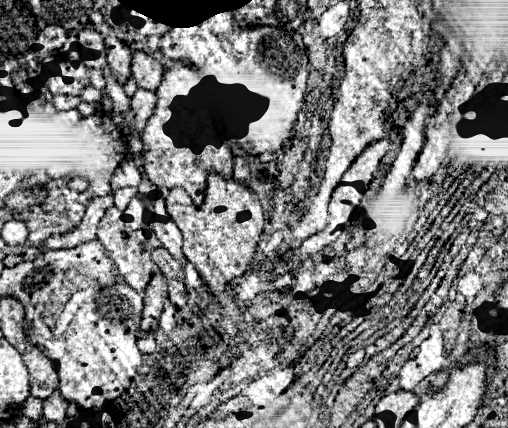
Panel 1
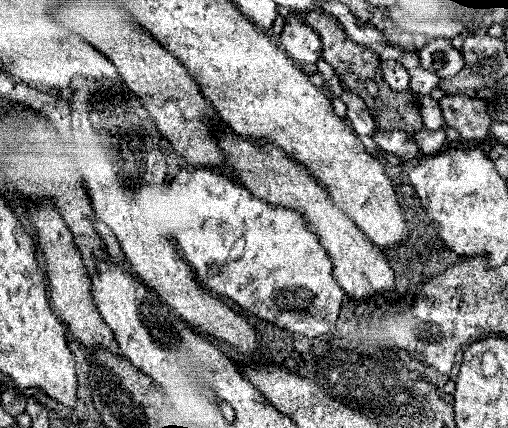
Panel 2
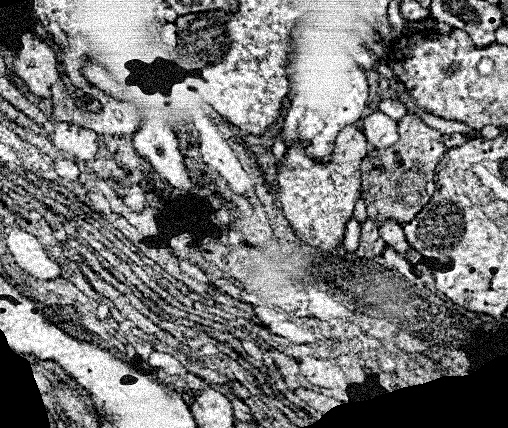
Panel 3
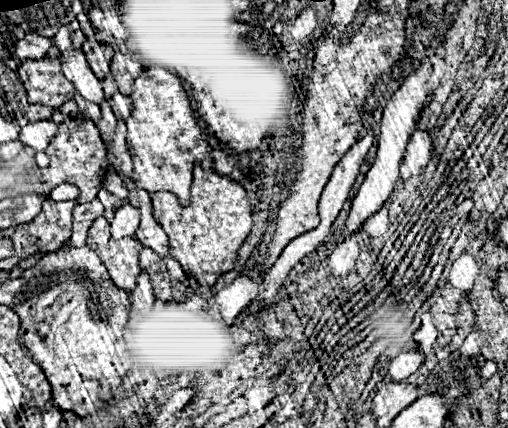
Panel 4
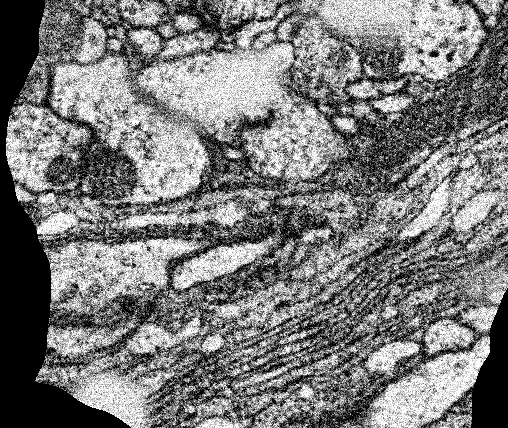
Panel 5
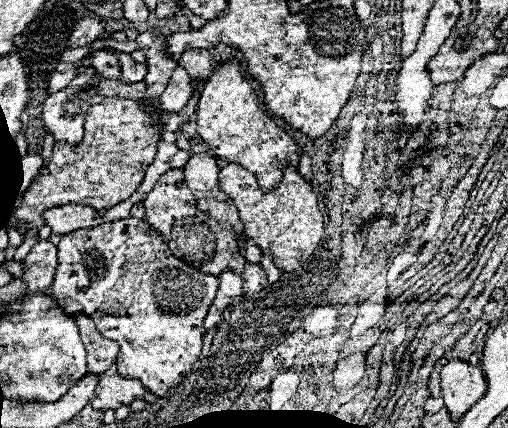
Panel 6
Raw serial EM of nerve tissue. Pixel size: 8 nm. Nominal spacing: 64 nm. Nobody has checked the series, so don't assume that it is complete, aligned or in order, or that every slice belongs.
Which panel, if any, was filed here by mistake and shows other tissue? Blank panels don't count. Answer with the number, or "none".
2

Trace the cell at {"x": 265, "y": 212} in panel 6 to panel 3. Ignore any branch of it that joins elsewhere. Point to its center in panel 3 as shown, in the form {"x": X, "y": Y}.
{"x": 316, "y": 199}

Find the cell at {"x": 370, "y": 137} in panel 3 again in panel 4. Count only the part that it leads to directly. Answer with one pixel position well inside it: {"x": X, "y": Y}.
{"x": 127, "y": 221}

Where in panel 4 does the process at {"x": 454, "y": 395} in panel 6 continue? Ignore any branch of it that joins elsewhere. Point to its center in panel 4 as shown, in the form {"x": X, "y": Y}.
{"x": 390, "y": 399}

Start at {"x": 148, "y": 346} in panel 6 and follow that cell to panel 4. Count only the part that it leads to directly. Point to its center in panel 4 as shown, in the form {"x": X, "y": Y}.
{"x": 72, "y": 318}

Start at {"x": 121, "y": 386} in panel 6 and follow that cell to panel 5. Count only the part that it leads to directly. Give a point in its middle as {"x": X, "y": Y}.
{"x": 489, "y": 0}

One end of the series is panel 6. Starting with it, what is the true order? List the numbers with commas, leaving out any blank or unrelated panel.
6, 3, 5, 1, 4

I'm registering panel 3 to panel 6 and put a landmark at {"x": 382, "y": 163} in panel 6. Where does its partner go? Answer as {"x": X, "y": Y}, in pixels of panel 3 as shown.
{"x": 206, "y": 184}

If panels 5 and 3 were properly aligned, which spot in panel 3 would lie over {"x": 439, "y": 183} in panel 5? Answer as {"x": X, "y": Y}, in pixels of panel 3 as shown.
{"x": 345, "y": 335}

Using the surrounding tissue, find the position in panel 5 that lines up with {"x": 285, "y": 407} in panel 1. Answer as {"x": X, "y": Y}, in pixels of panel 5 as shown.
{"x": 451, "y": 229}

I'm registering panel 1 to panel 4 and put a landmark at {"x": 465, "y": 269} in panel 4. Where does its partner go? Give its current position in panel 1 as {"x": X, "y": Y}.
{"x": 476, "y": 279}

